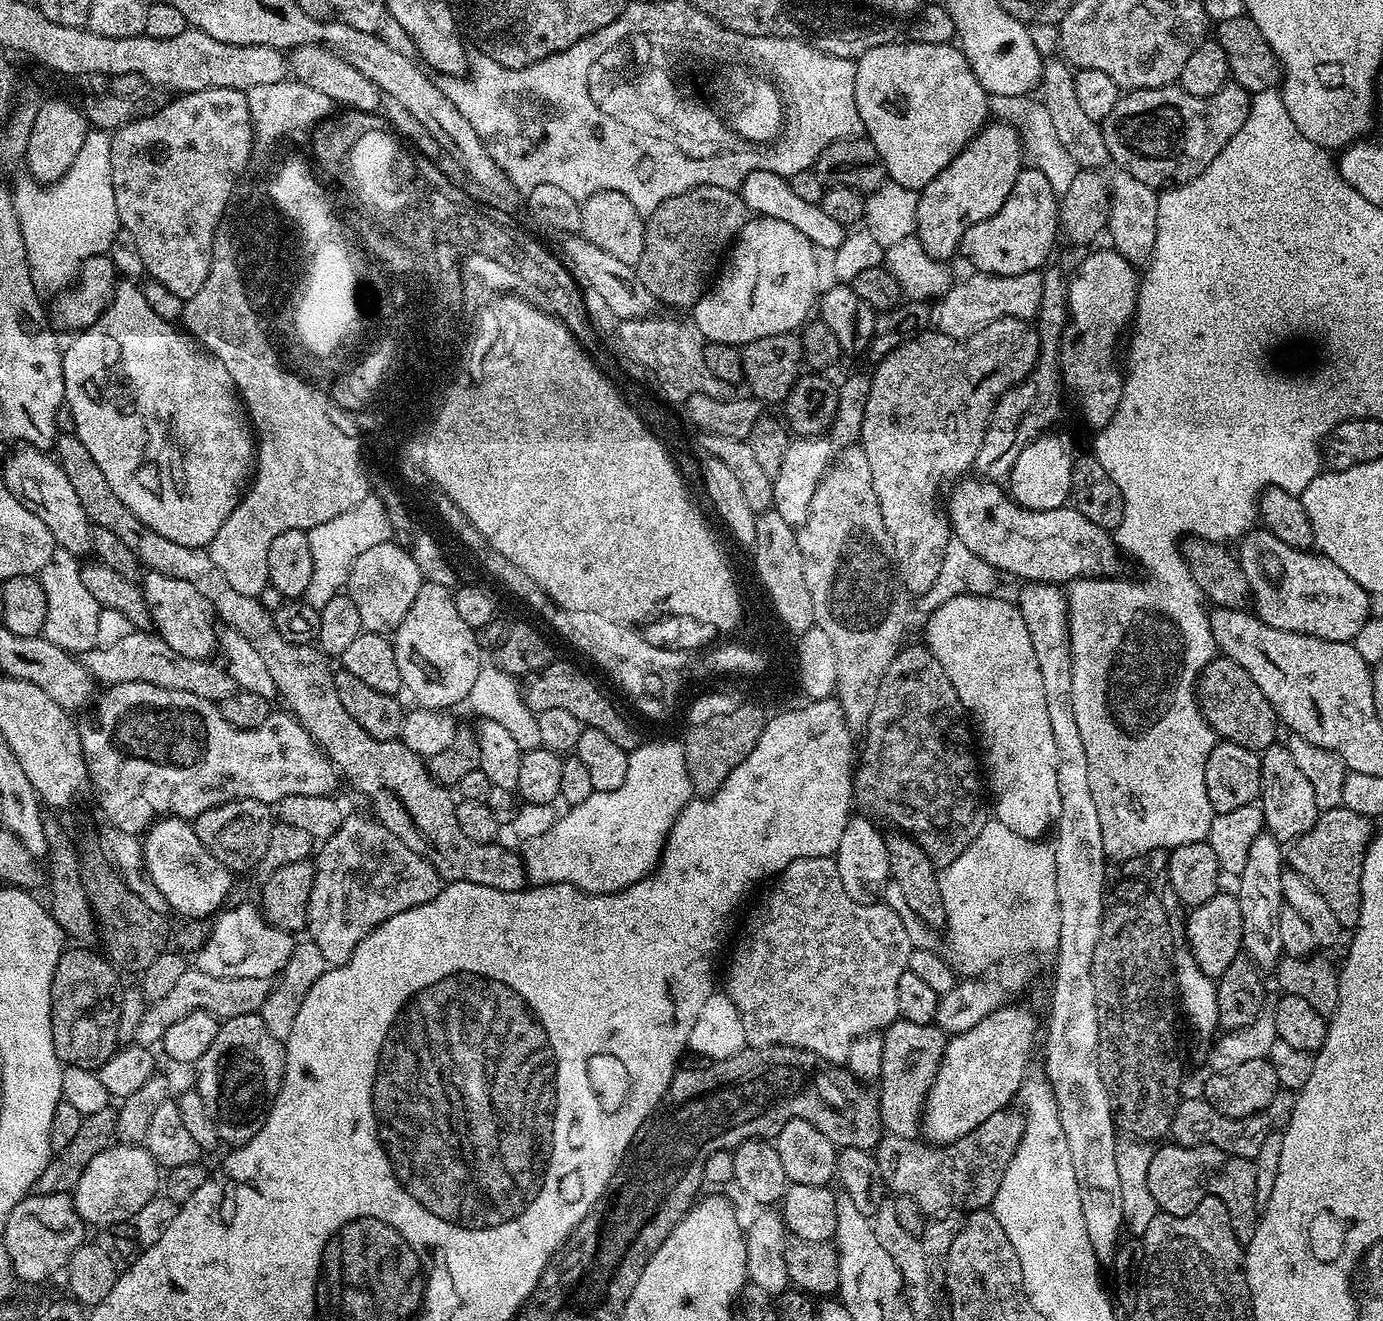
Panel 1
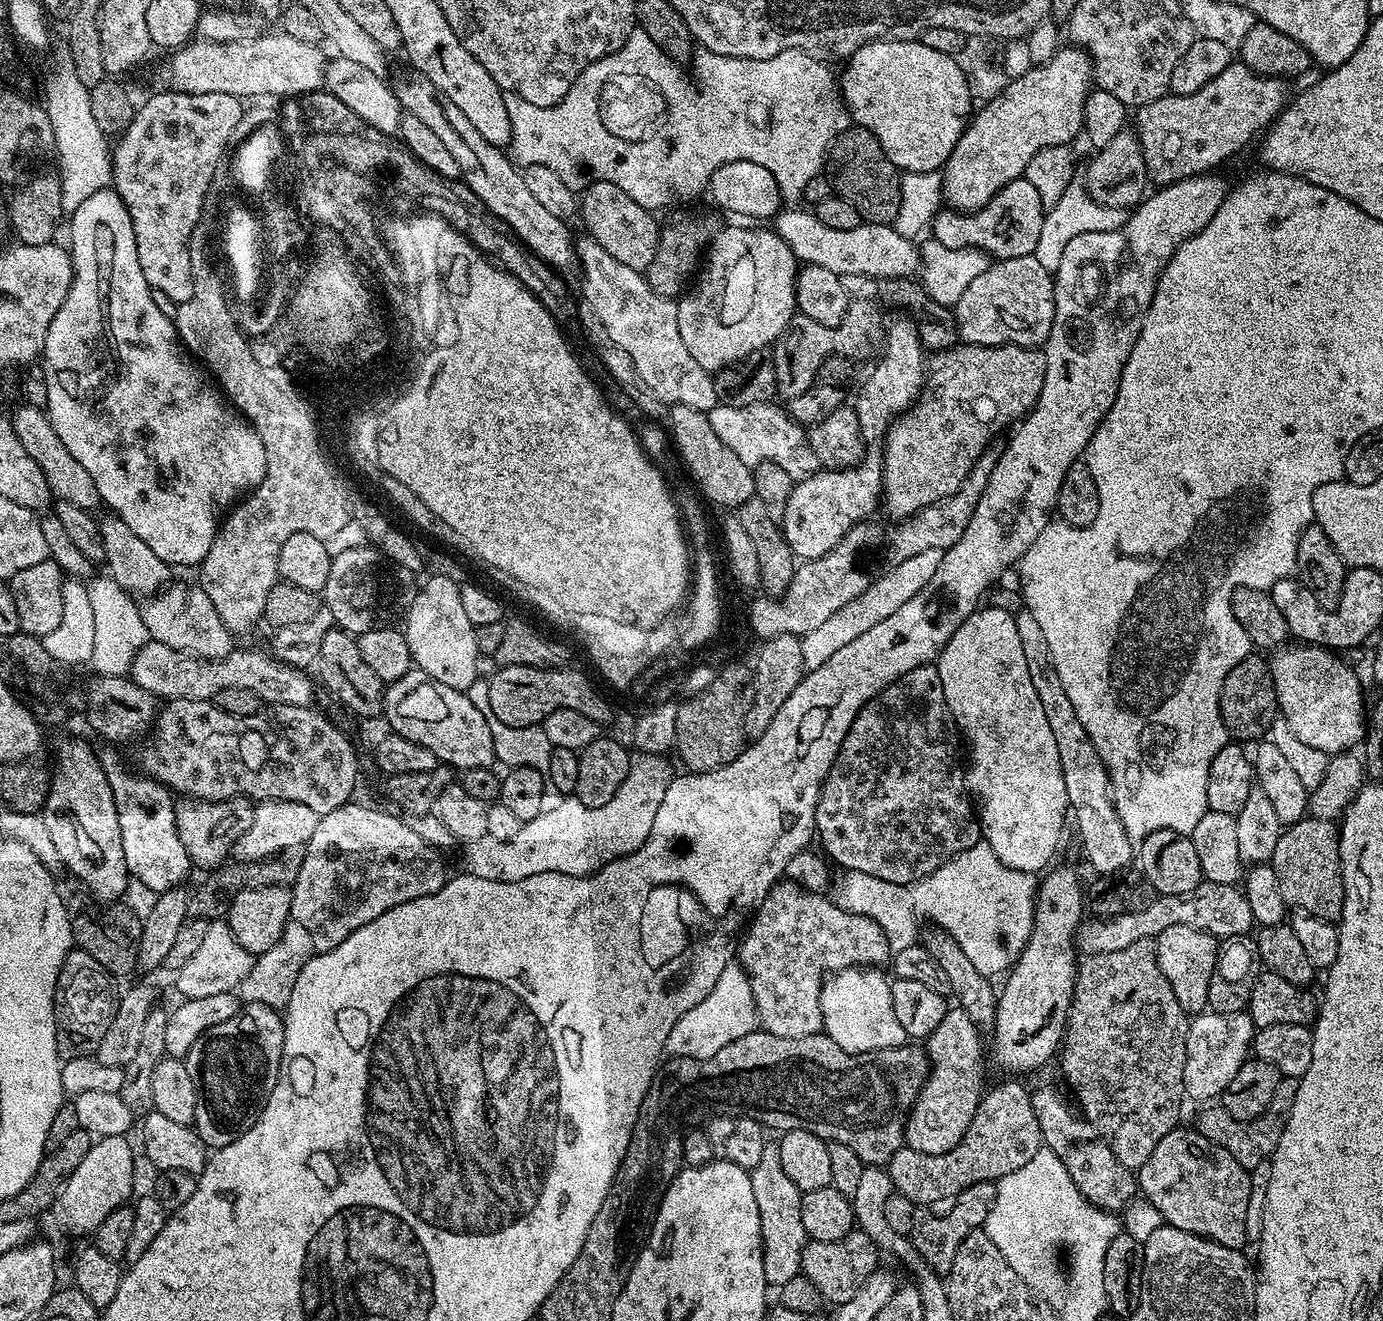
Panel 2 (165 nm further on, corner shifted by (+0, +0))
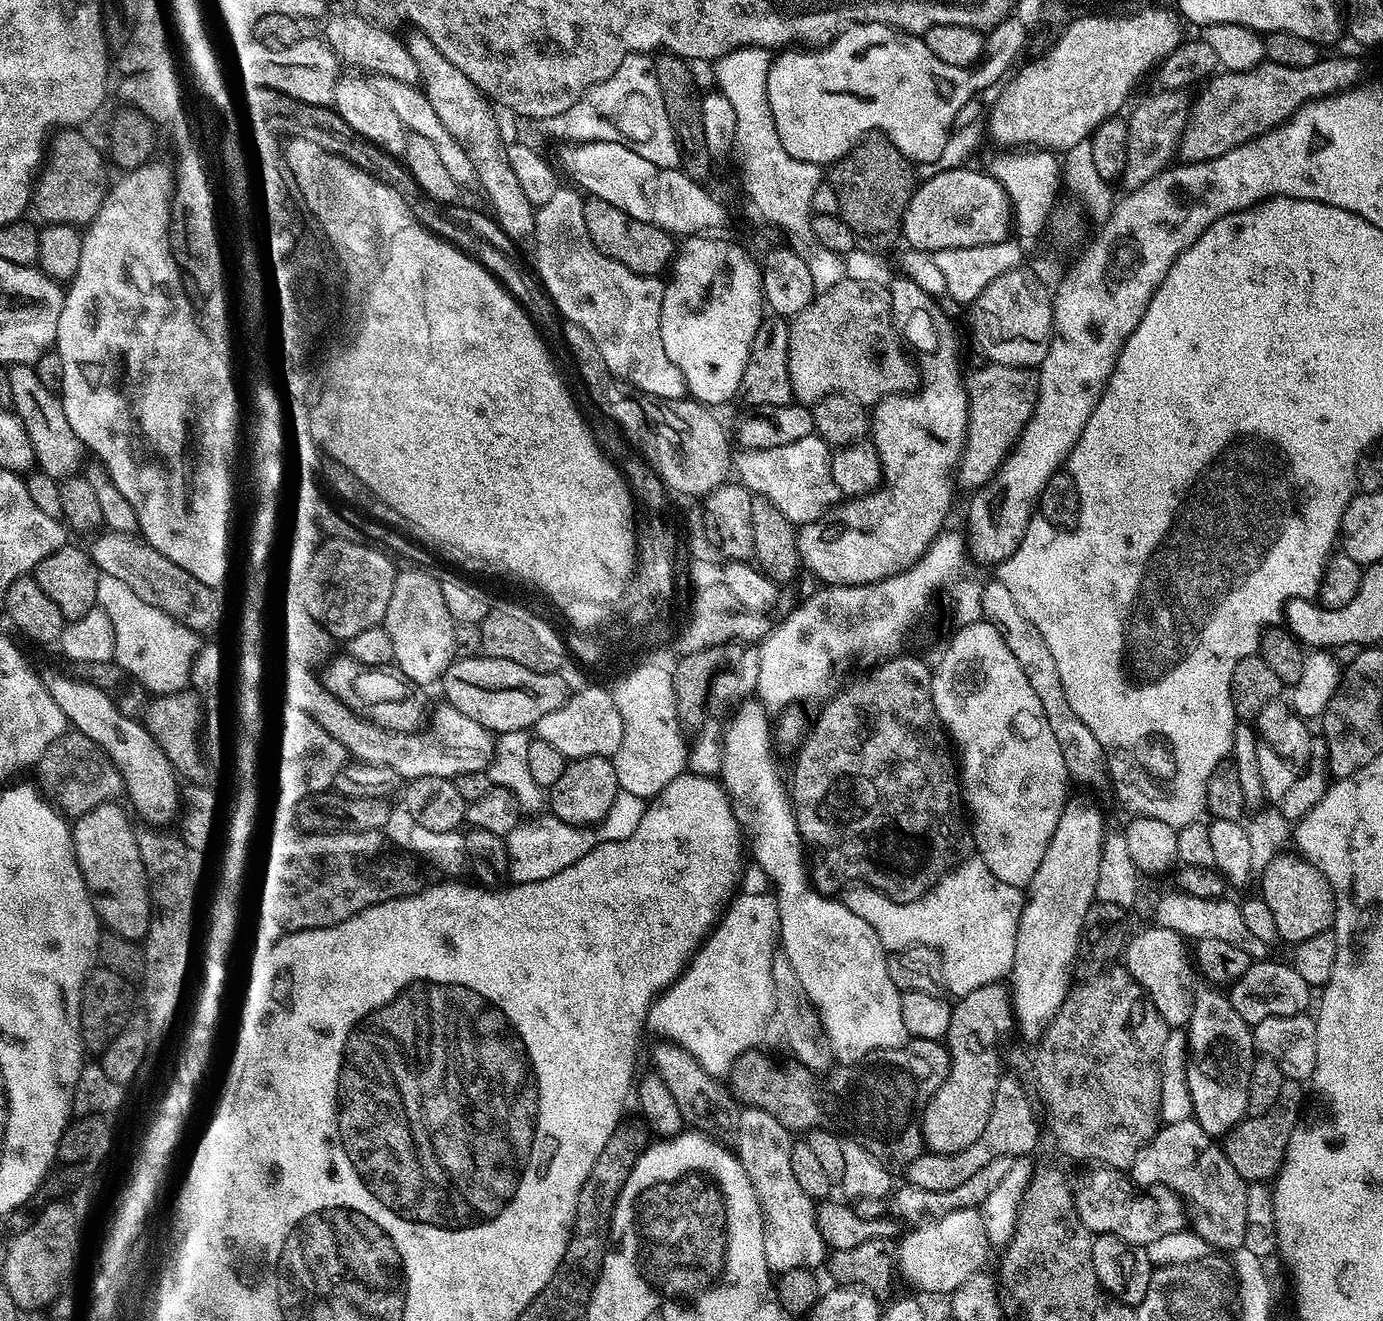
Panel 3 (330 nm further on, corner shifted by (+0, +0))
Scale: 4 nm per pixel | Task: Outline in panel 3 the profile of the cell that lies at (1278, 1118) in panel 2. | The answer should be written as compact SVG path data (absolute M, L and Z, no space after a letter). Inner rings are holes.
M1284 1080L1280 1096L1270 1110L1261 1116L1249 1115L1240 1121L1230 1133L1226 1153L1231 1166L1245 1182L1268 1182L1280 1171L1290 1134L1301 1123L1300 1103L1304 1100L1305 1085L1299 1080ZM1232 1140L1232 1141L1231 1141Z

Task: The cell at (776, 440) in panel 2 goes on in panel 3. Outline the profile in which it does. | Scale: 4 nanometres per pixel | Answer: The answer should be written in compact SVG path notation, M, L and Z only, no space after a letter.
M815 433L776 449L741 451L735 457L734 468L740 471L739 483L757 497L768 499L796 526L821 521L831 504L841 499L838 487L832 486L833 478L828 477L832 471L831 445Z

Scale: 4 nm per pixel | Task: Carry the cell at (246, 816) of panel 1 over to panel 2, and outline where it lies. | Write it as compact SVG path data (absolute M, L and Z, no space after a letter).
M231 796L228 800L180 798L175 805L178 838L182 838L193 865L203 870L219 868L233 855L235 843L250 828L255 814L253 801L247 796Z

